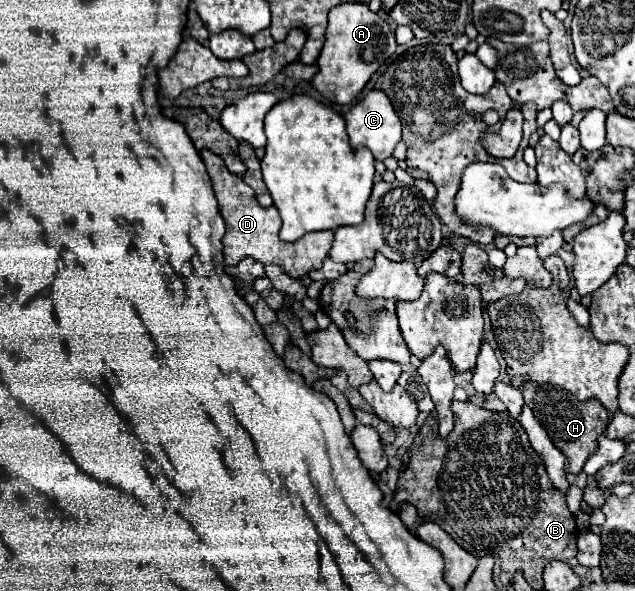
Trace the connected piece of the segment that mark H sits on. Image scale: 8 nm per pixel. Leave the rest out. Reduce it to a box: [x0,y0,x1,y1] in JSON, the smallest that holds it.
[523,382,609,474]

